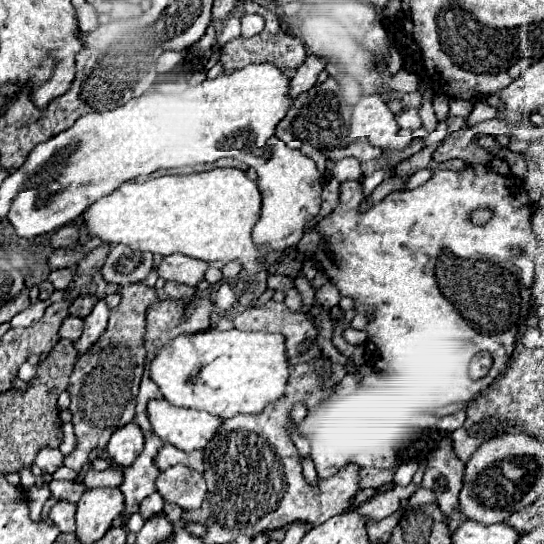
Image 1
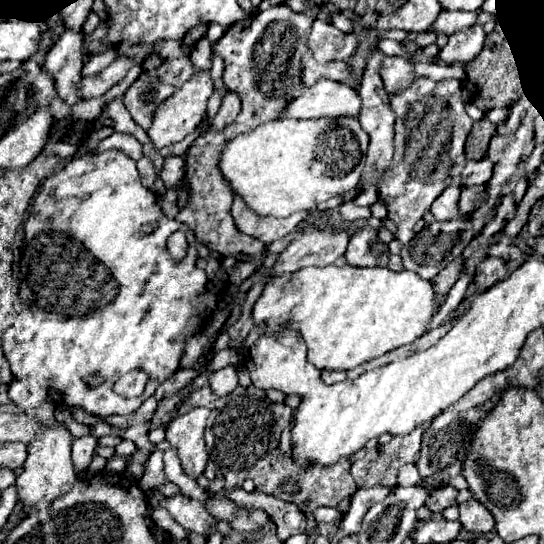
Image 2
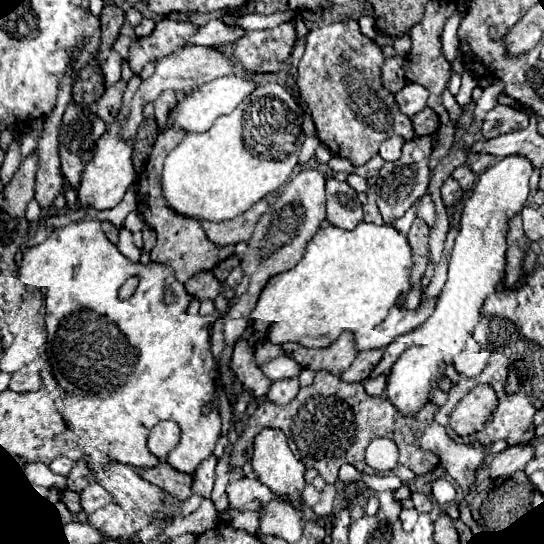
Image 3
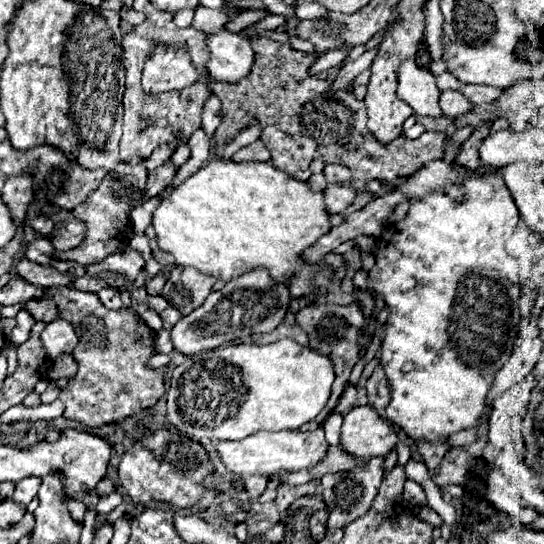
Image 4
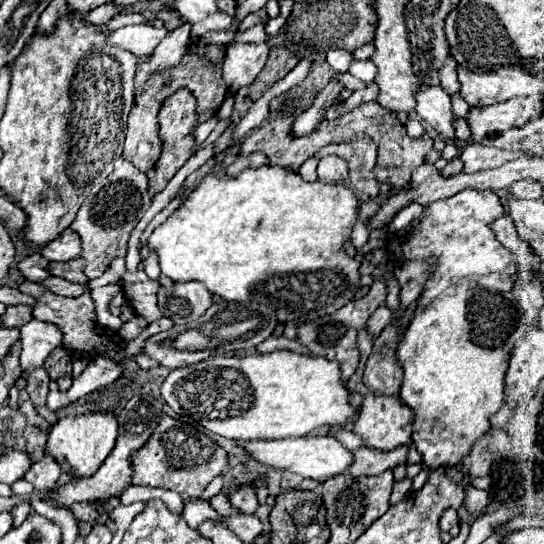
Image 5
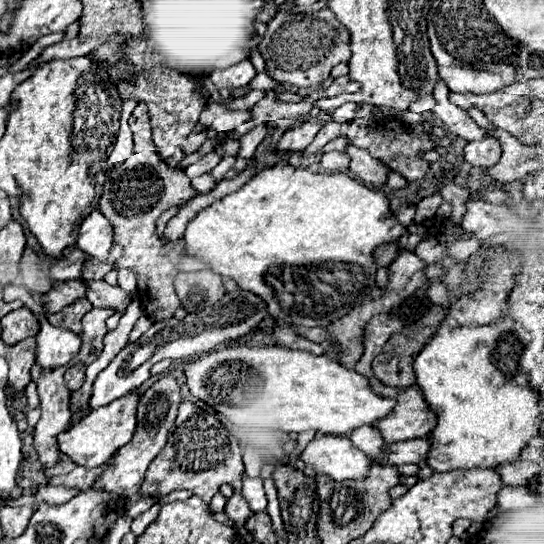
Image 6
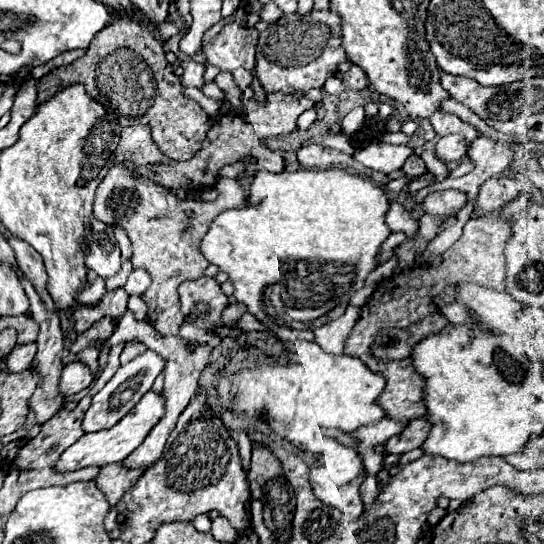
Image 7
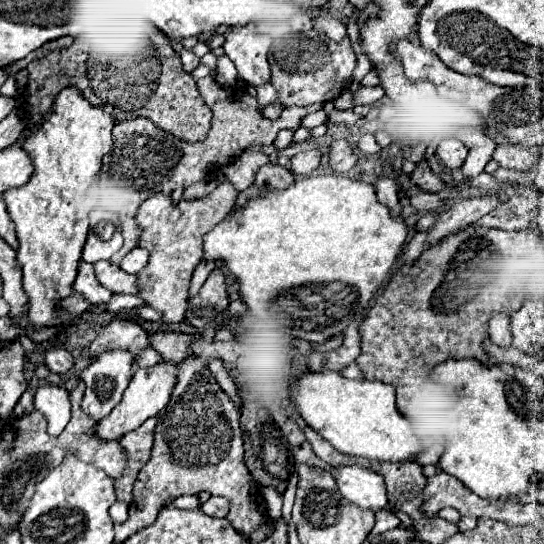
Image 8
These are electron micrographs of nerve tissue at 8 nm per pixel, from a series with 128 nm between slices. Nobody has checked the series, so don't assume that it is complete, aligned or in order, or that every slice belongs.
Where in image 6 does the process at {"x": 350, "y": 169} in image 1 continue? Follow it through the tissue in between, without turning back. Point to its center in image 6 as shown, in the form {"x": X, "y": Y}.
{"x": 335, "y": 162}

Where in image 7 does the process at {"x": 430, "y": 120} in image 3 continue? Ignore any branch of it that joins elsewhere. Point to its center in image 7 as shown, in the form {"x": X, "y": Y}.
{"x": 21, "y": 359}

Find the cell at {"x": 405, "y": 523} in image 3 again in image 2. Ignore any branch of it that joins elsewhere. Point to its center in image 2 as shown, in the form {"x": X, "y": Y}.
{"x": 297, "y": 543}

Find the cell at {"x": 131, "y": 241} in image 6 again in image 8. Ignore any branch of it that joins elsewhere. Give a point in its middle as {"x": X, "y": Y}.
{"x": 173, "y": 233}

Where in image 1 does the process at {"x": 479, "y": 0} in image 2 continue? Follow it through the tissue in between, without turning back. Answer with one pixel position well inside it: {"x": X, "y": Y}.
{"x": 63, "y": 514}

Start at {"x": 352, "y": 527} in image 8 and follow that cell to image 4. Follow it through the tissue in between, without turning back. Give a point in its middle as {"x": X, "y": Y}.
{"x": 349, "y": 494}

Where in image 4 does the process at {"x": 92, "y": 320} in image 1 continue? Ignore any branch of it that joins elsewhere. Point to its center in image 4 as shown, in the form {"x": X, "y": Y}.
{"x": 110, "y": 298}

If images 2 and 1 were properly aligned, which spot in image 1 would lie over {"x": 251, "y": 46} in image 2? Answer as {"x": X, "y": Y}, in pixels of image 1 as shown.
{"x": 266, "y": 497}

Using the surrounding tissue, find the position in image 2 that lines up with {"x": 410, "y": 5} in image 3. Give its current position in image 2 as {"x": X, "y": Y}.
{"x": 513, "y": 78}

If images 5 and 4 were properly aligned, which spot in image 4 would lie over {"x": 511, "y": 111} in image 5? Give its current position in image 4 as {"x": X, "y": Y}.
{"x": 510, "y": 94}

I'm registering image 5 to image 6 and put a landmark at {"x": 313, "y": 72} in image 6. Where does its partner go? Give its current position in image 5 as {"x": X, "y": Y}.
{"x": 329, "y": 60}

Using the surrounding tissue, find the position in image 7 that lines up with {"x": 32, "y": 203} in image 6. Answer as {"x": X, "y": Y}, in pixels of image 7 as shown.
{"x": 17, "y": 209}

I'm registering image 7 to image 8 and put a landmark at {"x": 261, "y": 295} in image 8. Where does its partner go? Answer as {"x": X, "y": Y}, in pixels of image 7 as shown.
{"x": 267, "y": 300}

